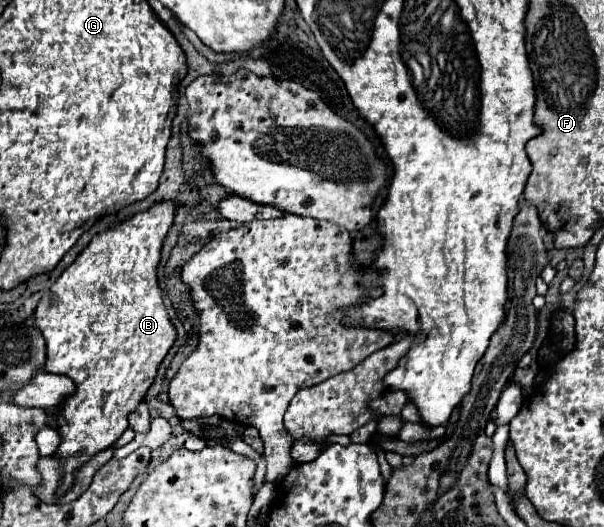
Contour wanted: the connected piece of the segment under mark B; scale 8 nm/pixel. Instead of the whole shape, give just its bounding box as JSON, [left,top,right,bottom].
[35,200,179,488]

